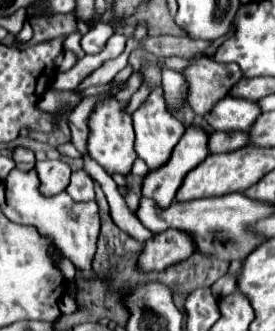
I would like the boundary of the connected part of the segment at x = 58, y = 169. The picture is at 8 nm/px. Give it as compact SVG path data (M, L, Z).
M38 161L36 171L42 181L40 191L44 195L56 195L64 191L68 187L70 173L72 173L70 165L66 165L64 161Z

